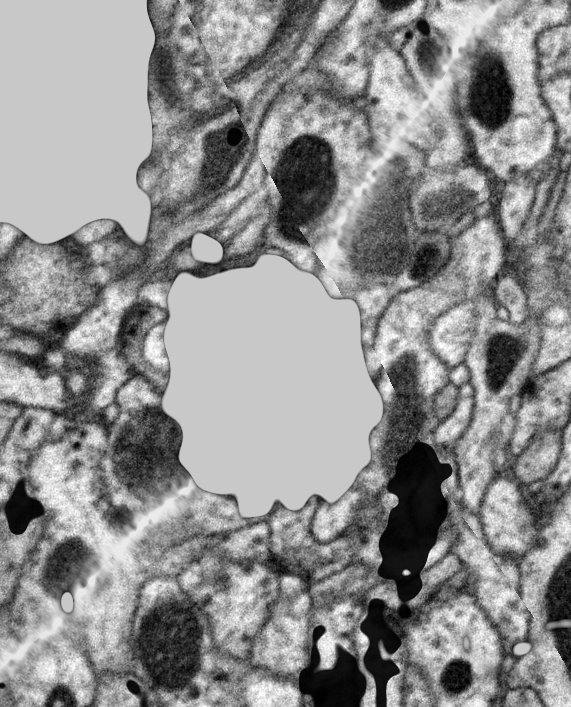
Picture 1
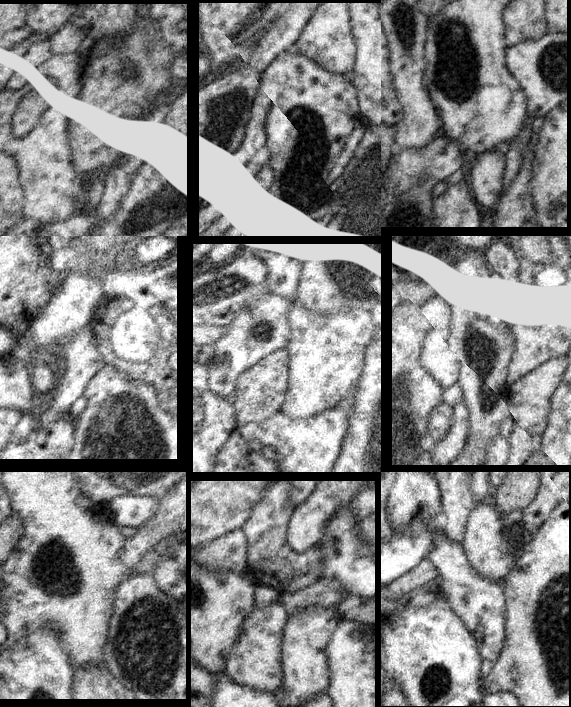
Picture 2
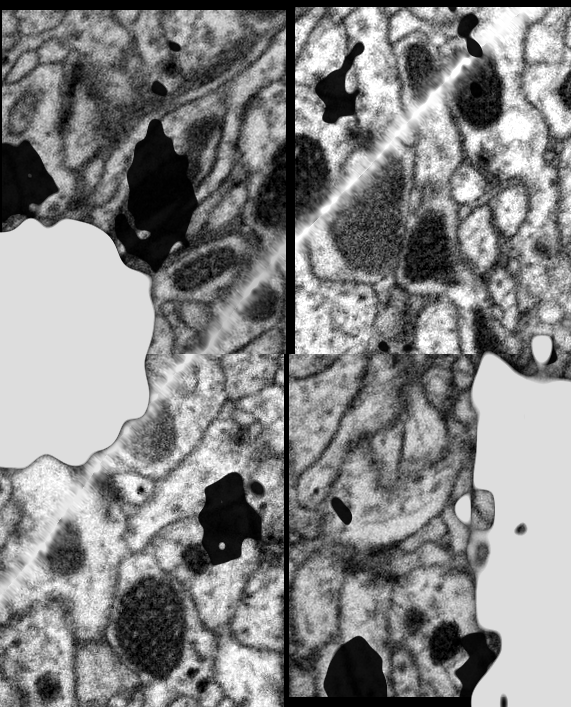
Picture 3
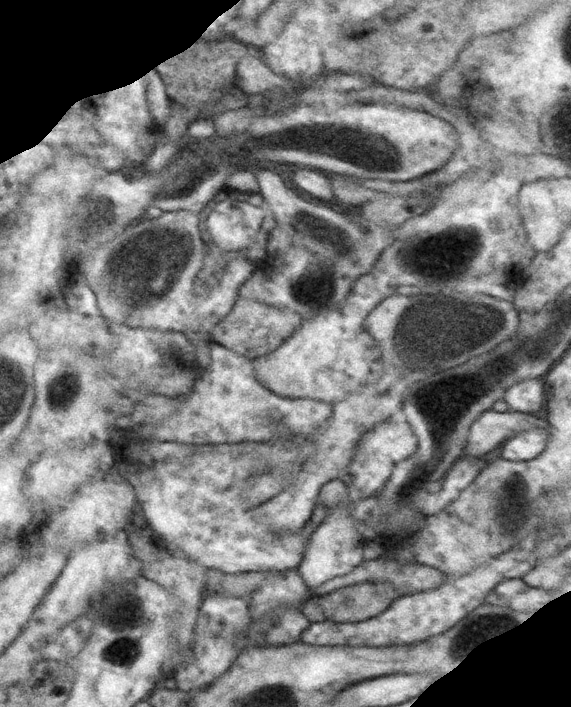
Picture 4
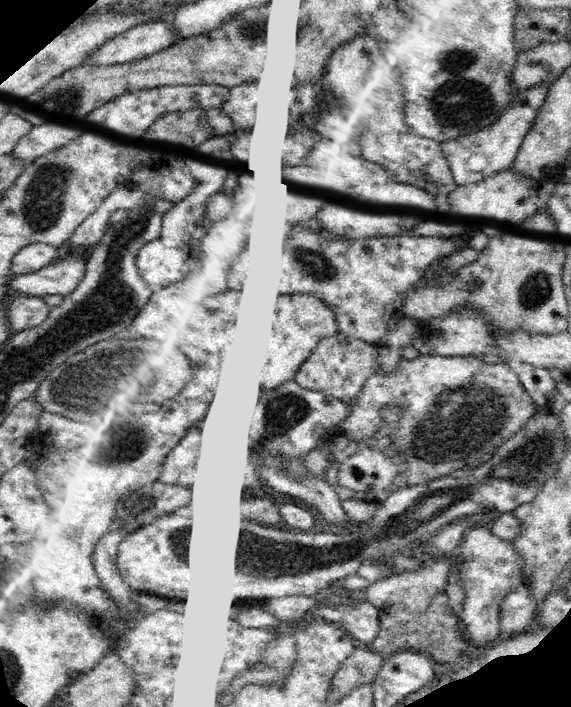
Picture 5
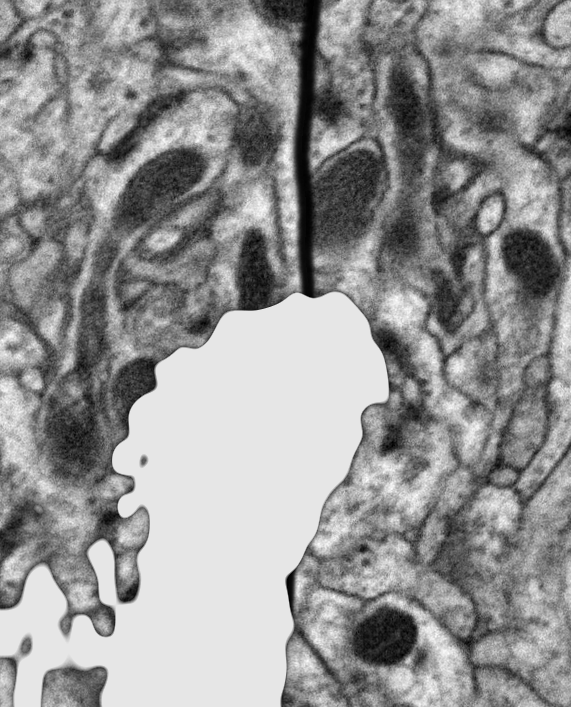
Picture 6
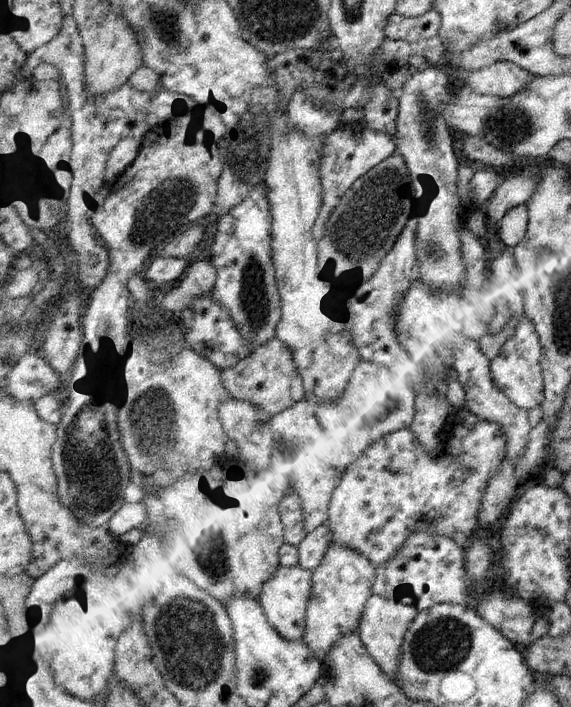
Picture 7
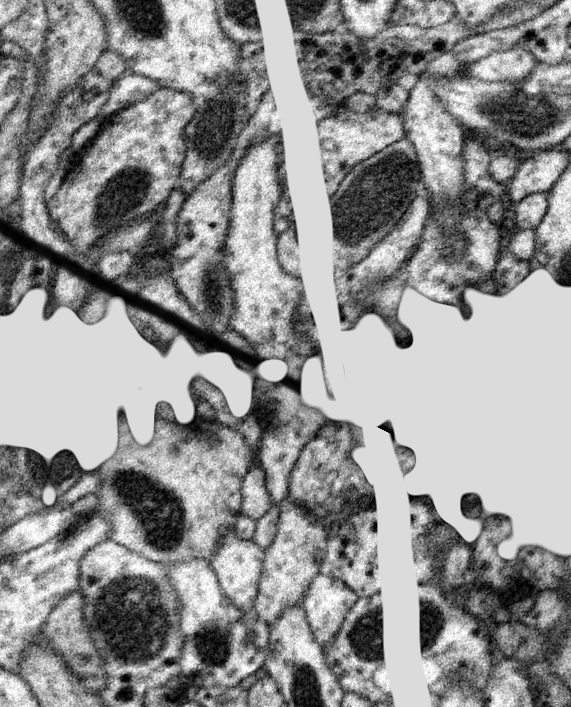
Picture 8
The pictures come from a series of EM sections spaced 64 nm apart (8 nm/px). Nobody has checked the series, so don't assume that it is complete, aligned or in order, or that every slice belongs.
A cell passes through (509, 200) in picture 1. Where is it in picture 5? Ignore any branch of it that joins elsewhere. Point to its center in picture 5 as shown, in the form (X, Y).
(33, 256)

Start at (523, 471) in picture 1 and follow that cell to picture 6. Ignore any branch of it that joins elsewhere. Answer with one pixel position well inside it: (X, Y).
(528, 431)

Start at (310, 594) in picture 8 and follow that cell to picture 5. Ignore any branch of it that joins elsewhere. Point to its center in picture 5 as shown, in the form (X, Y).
(474, 155)

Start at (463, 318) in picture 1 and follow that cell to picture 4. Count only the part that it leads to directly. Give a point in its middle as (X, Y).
(378, 454)

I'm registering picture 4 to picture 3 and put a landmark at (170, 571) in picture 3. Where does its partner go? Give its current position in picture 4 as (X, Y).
(36, 385)

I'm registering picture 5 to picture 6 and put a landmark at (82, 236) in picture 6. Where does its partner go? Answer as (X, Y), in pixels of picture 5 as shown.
(347, 579)

